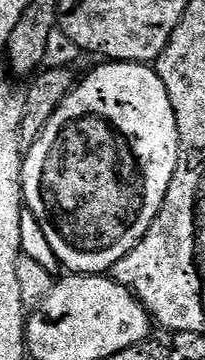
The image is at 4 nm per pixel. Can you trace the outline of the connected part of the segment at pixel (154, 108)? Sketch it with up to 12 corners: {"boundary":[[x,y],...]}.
{"boundary":[[99,63],[23,158],[64,270],[149,231],[179,128],[147,63]]}

